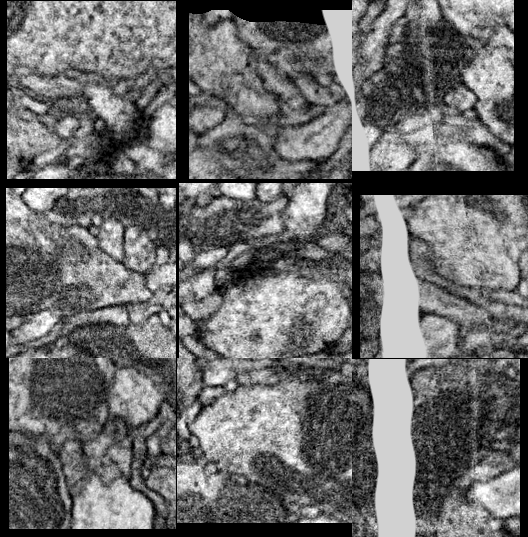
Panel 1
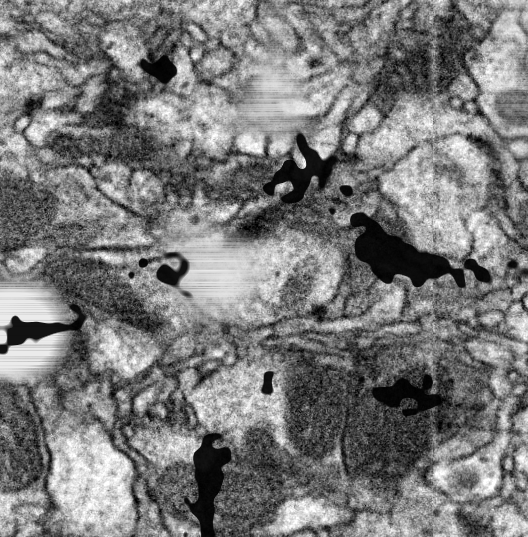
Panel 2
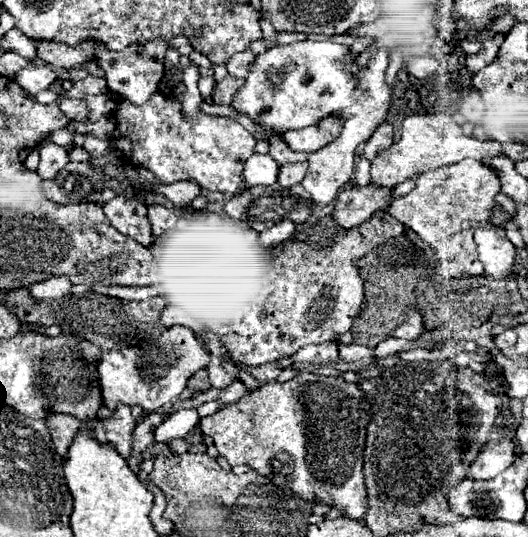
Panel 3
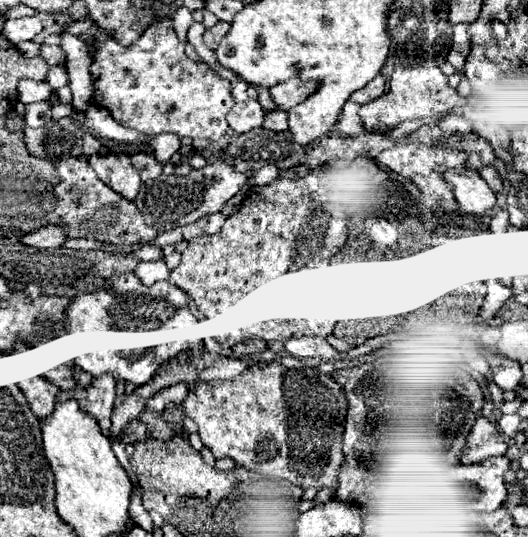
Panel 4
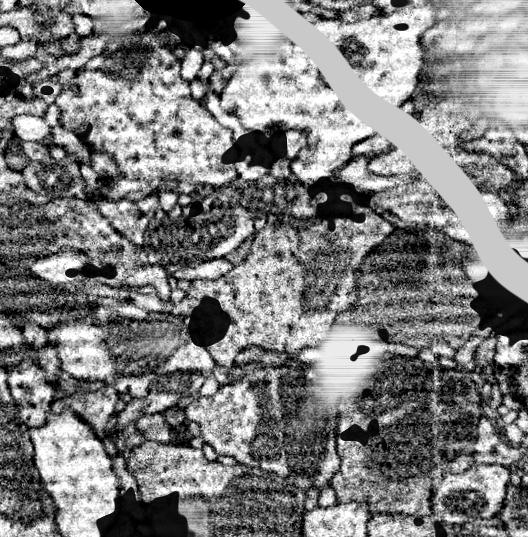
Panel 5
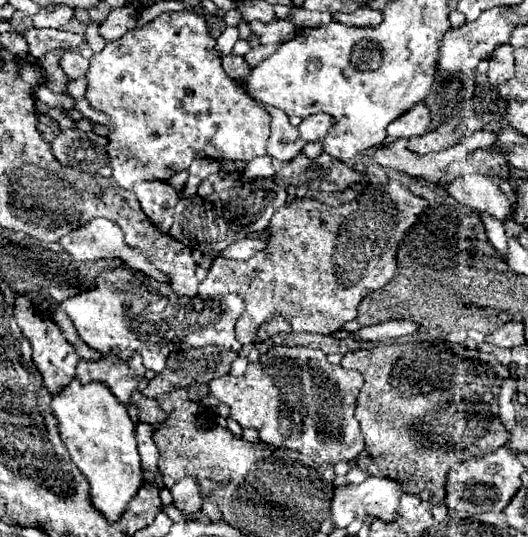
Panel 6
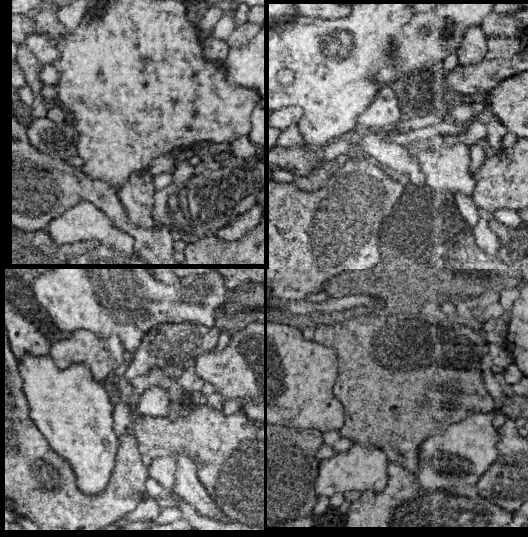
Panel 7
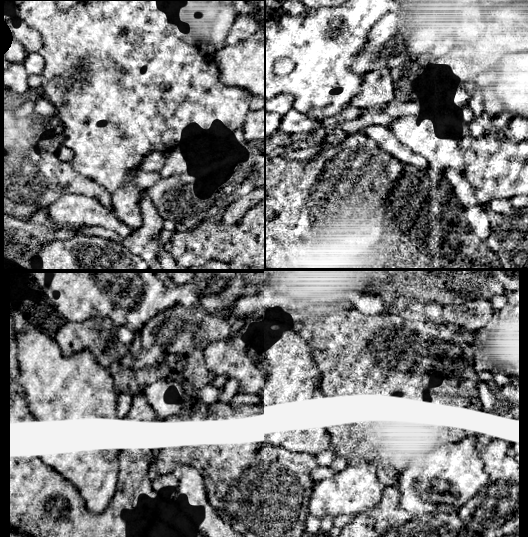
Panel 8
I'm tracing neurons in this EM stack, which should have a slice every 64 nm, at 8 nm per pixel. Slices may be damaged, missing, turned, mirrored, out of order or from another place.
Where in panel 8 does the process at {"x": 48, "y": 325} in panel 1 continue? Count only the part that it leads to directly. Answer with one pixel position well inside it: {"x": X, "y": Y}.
{"x": 78, "y": 211}

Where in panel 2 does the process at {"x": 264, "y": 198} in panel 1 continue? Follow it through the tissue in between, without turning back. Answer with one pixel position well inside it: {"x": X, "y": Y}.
{"x": 281, "y": 144}

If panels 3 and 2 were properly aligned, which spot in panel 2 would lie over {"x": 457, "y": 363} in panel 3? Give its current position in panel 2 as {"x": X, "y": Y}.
{"x": 439, "y": 338}

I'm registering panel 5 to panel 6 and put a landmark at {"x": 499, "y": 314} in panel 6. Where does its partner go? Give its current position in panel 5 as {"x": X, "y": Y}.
{"x": 471, "y": 331}

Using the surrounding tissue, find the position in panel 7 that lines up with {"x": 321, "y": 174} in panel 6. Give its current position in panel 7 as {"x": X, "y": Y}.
{"x": 294, "y": 165}

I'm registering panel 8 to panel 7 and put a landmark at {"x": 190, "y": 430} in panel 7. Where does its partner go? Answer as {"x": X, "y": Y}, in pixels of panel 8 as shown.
{"x": 195, "y": 452}

